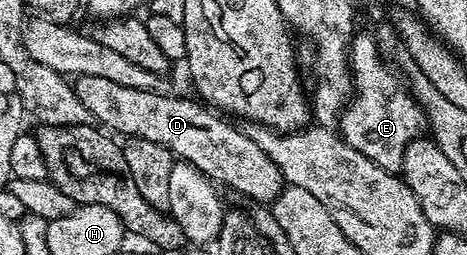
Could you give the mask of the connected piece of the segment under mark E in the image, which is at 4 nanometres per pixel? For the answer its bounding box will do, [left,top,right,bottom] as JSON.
[338,33,426,170]

